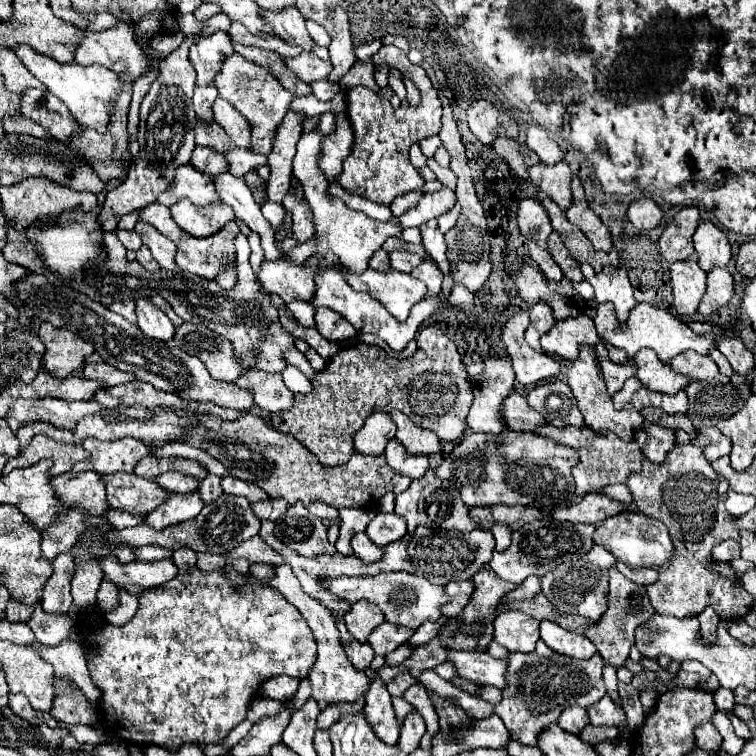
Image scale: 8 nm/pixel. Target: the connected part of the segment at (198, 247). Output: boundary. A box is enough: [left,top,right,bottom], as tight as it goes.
[176,219,240,279]

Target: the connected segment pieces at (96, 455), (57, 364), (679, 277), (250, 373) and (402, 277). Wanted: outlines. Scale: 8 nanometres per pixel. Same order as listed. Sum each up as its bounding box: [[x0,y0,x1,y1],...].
[[72,437,150,475],[38,323,94,377],[670,259,706,317],[238,369,294,411],[346,269,428,321]]

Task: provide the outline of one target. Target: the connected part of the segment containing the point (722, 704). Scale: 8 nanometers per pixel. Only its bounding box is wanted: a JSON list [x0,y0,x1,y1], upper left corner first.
[714,687,736,711]

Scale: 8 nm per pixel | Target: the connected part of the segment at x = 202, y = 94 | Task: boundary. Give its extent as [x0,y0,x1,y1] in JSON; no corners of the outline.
[192,83,218,119]

